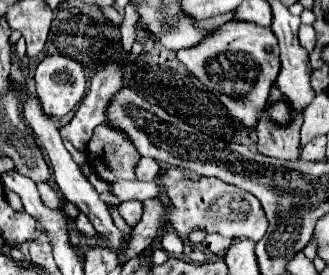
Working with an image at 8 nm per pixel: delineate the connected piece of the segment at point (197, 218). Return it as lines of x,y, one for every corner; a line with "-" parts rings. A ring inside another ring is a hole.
167,168
161,176
161,184
165,186
165,194
171,202
167,220
181,238
187,238
193,228
203,228
209,234
219,232
227,238
249,238
257,242
267,230
267,218
259,200
233,184
199,176
183,168

